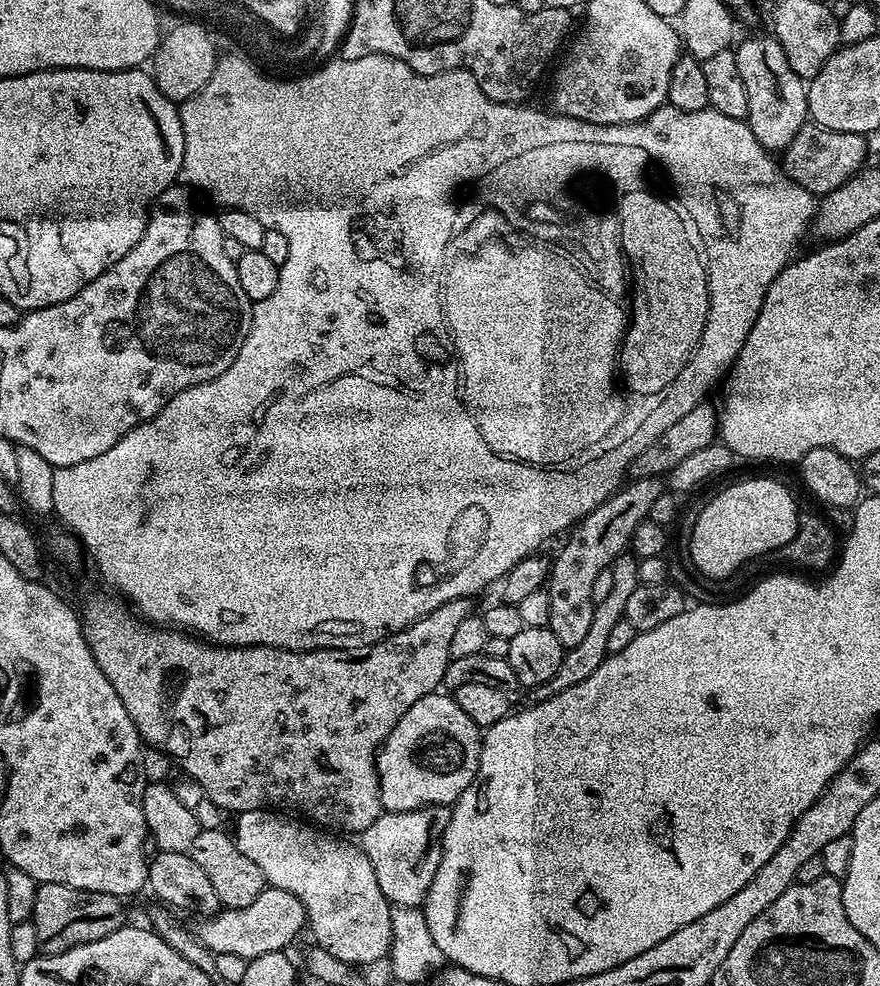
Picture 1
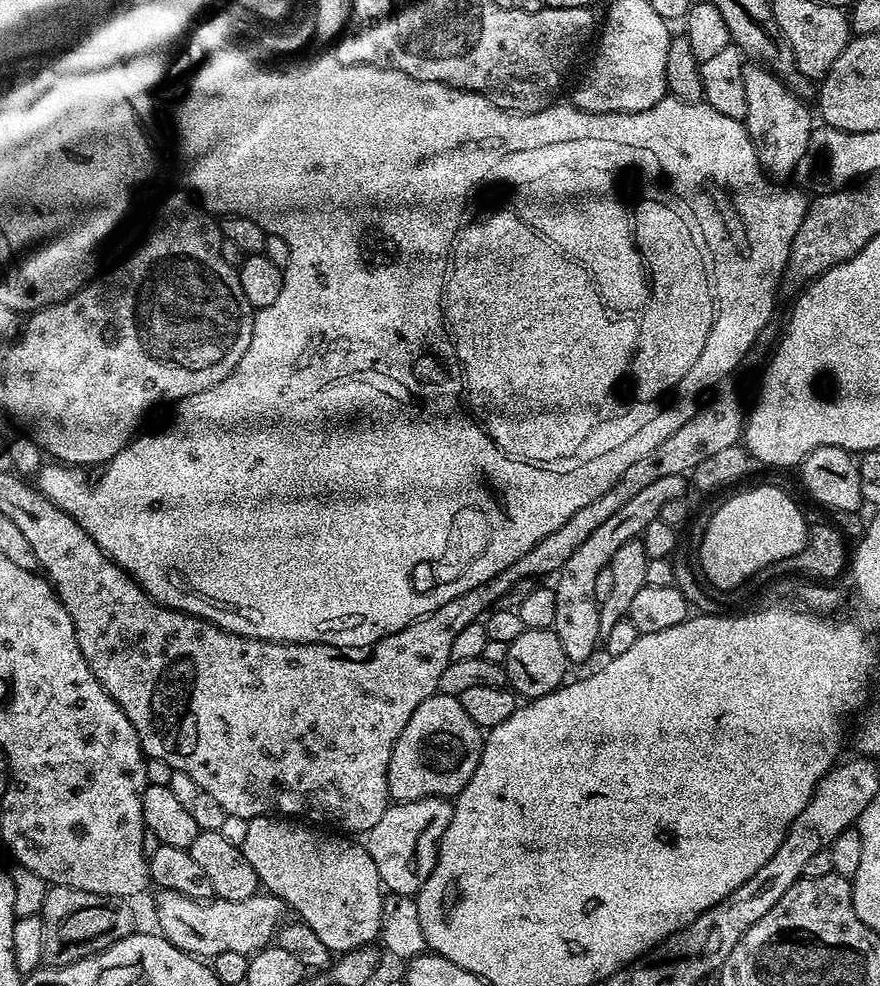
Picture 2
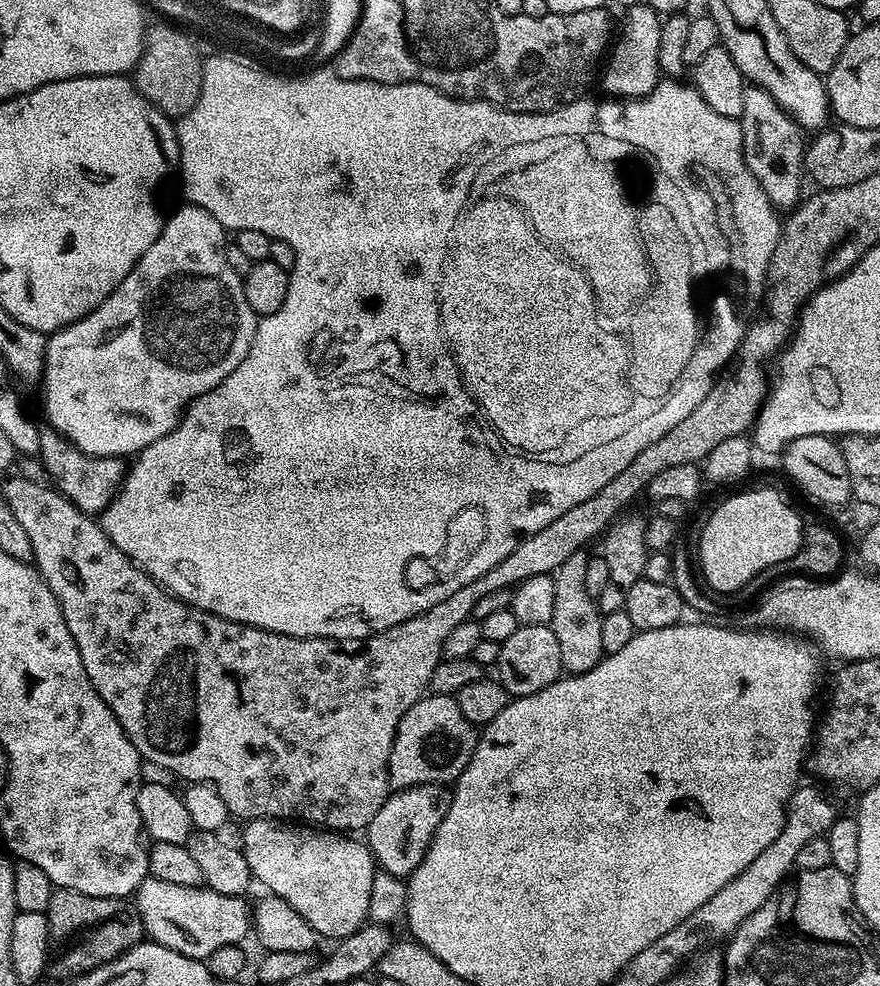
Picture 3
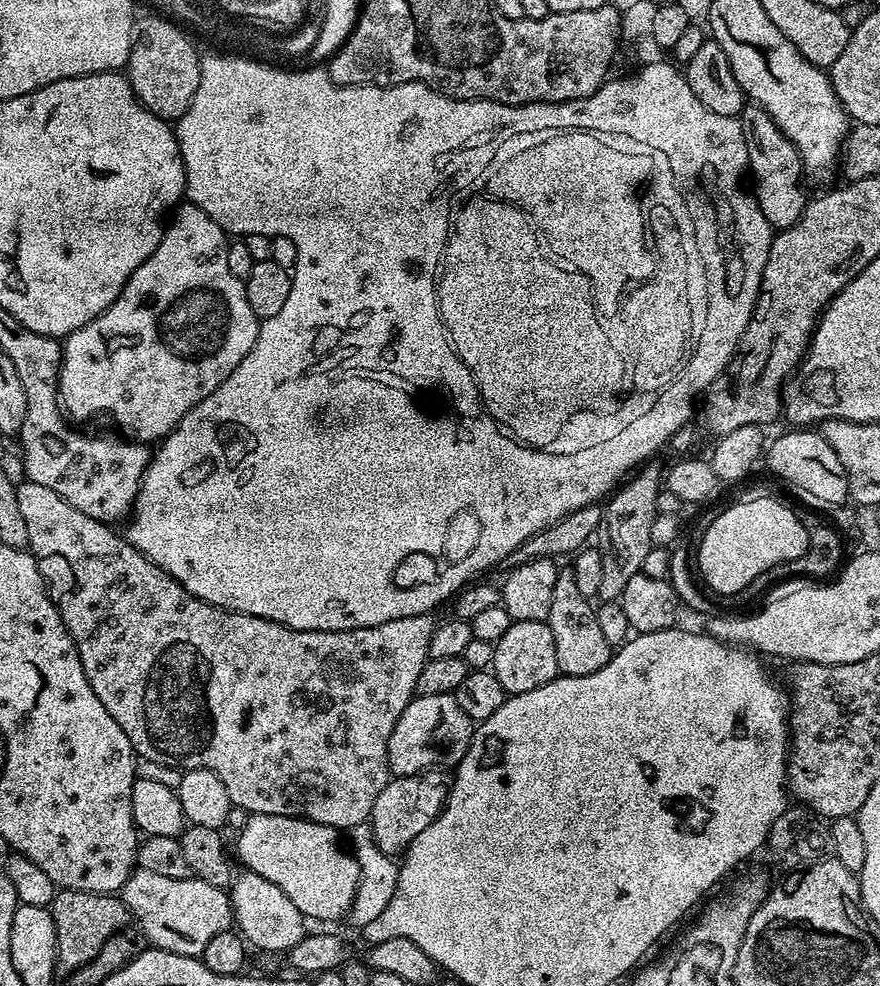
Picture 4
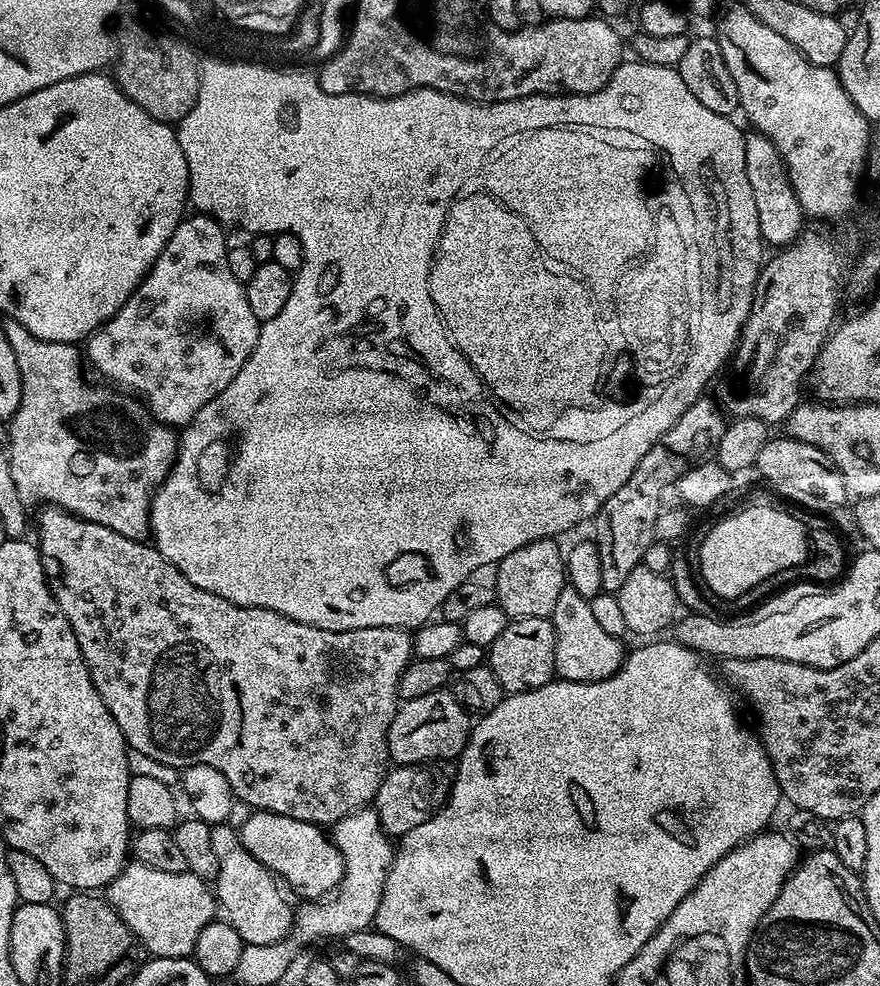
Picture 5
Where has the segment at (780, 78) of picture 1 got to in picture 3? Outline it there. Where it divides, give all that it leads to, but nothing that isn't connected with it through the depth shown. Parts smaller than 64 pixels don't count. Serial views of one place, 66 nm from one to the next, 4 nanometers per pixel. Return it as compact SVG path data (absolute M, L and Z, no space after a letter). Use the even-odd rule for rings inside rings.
M755 86L745 87L742 98L742 114L739 118L742 130L744 161L762 186L766 198L780 210L791 210L801 203L800 179L805 179L804 149L805 129L766 90Z

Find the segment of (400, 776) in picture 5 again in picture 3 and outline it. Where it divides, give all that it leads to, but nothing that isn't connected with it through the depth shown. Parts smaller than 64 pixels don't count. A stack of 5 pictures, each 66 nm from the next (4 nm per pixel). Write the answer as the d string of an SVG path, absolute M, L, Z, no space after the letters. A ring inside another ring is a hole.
M419 784L393 791L366 829L366 843L372 851L372 859L393 878L411 876L422 862L442 818L446 818L451 801L452 792L442 784Z

